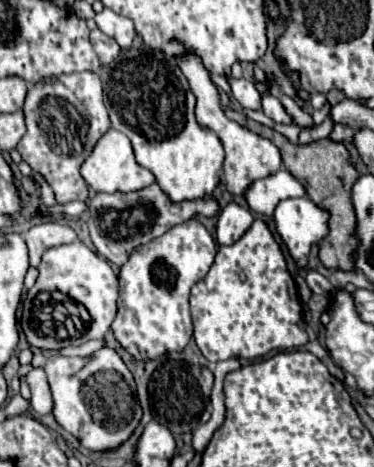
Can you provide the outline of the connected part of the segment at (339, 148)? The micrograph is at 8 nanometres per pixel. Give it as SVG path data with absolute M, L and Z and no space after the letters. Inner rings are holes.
M224 108L226 116L232 118L234 122L238 124L244 124L248 126L252 132L272 140L280 154L282 154L282 162L286 166L288 172L292 172L292 176L302 182L302 186L306 188L308 196L312 198L314 204L318 204L320 208L328 210L330 212L330 222L328 222L328 236L318 244L318 256L320 256L320 262L334 270L334 268L340 268L340 270L352 270L354 266L354 258L352 258L352 252L356 250L356 236L354 236L354 226L356 226L356 216L354 216L354 208L352 208L352 202L350 202L350 188L354 184L354 180L358 178L358 172L356 168L352 166L350 162L350 154L348 150L344 148L342 142L334 142L330 138L324 138L324 140L314 140L314 142L308 142L308 144L292 144L288 142L286 136L282 136L280 132L276 130L270 130L268 126L262 126L250 118L246 118L244 114L232 110L232 108Z

